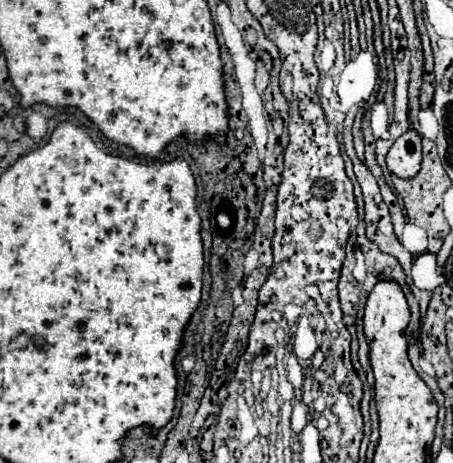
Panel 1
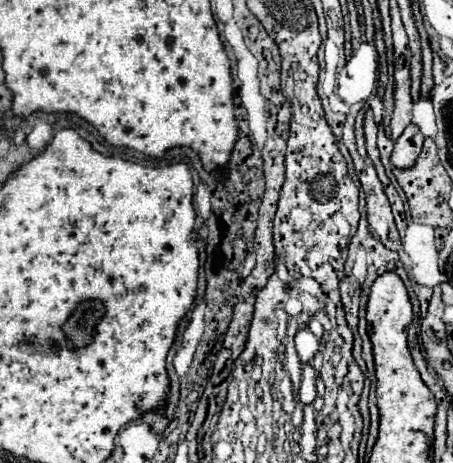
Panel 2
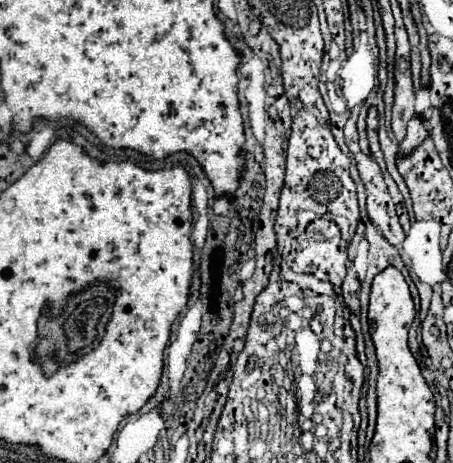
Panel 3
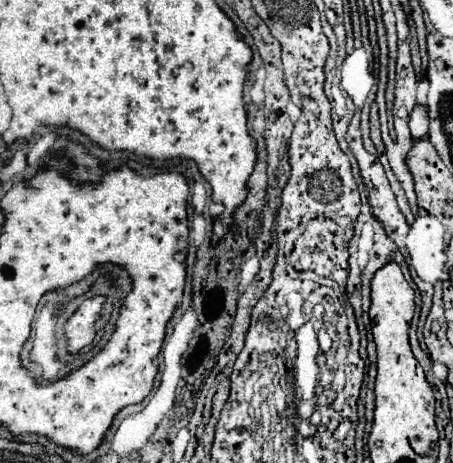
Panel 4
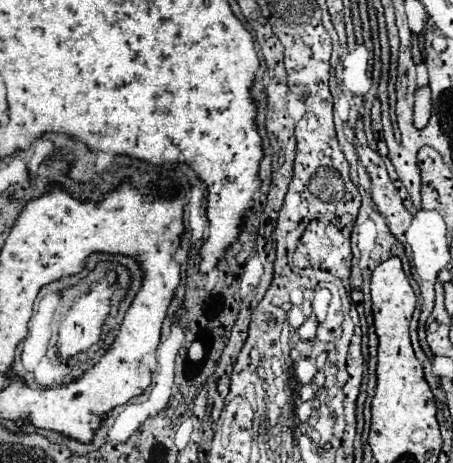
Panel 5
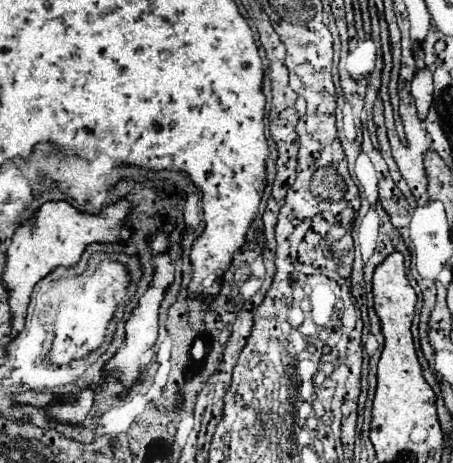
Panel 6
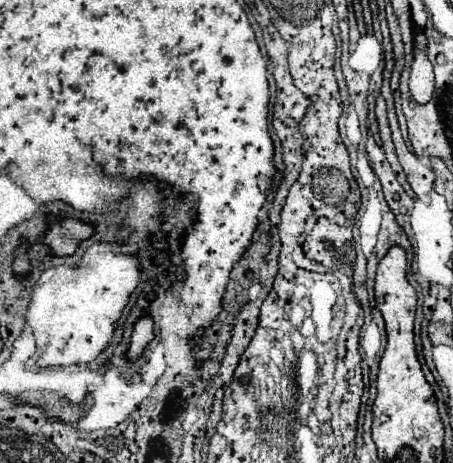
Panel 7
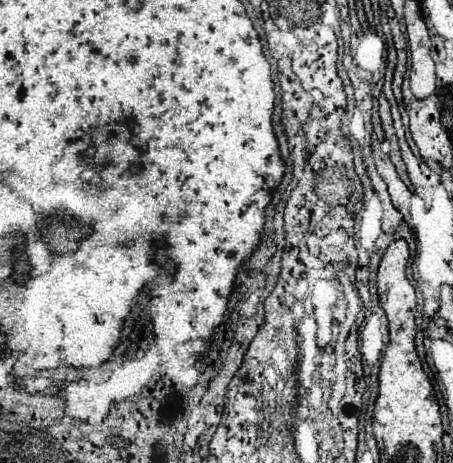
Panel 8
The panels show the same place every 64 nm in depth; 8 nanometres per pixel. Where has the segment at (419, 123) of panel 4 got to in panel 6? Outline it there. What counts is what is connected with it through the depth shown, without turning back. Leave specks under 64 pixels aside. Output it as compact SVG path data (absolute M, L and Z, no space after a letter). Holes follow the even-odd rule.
M424 68L422 72L418 72L414 76L412 96L416 100L418 118L424 120L424 116L428 116L428 108L430 108L430 102L432 102L432 74L428 72L428 68Z

